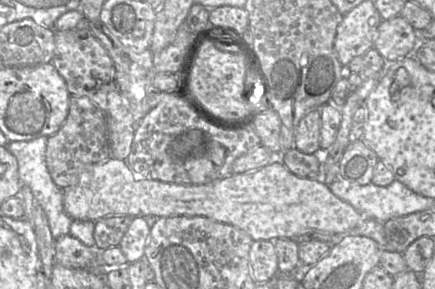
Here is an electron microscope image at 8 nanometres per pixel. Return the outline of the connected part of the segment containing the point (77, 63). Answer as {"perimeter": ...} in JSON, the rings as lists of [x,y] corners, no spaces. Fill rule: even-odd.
{"perimeter":[[[83,18],[73,30],[55,31],[55,51],[51,63],[64,78],[70,96],[87,97],[106,113],[108,93],[116,87],[115,67],[108,52],[87,28]]]}

